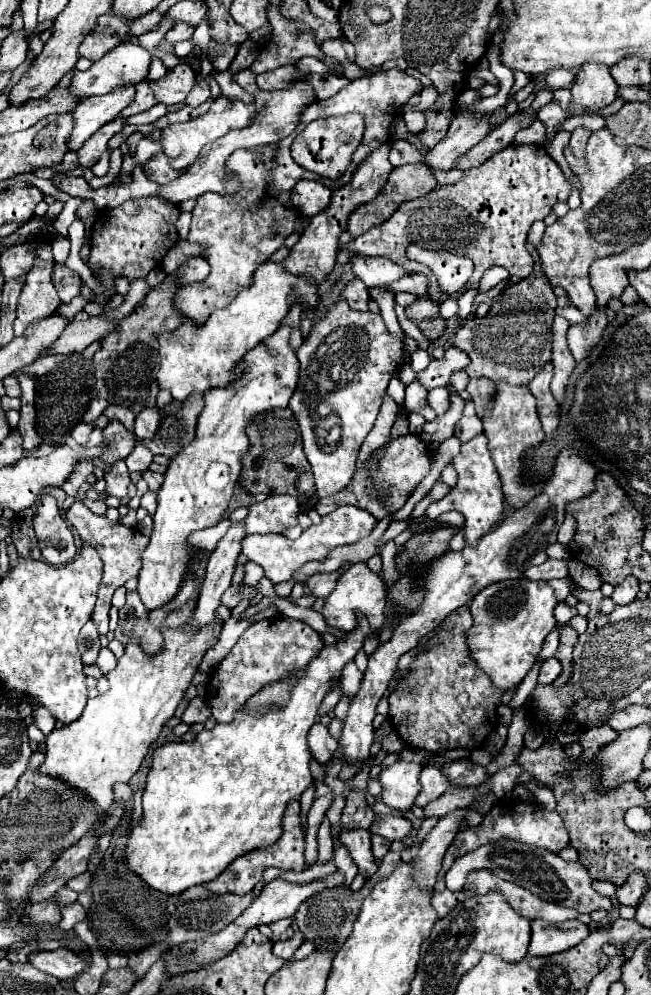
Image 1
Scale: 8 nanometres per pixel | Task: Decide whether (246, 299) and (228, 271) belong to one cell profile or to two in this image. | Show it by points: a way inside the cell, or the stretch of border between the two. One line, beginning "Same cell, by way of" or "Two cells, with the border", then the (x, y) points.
Two cells, with the border (197, 323), (205, 322), (211, 315), (211, 312), (228, 306), (241, 288), (250, 286), (250, 283), (253, 283), (255, 270), (262, 263), (265, 263)

